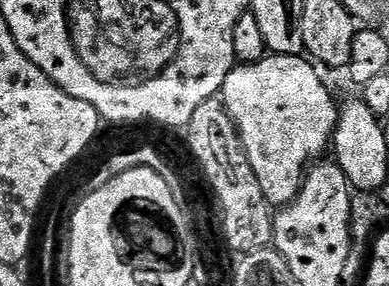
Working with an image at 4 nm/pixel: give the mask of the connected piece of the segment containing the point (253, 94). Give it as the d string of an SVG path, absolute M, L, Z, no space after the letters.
M269 55L253 65L237 64L230 75L226 75L222 90L224 106L236 124L250 167L254 169L265 199L272 207L287 207L296 200L306 170L321 156L319 153L327 145L329 148L336 132L338 104L336 105L331 91L324 86L323 79L316 72L317 66L303 56Z

